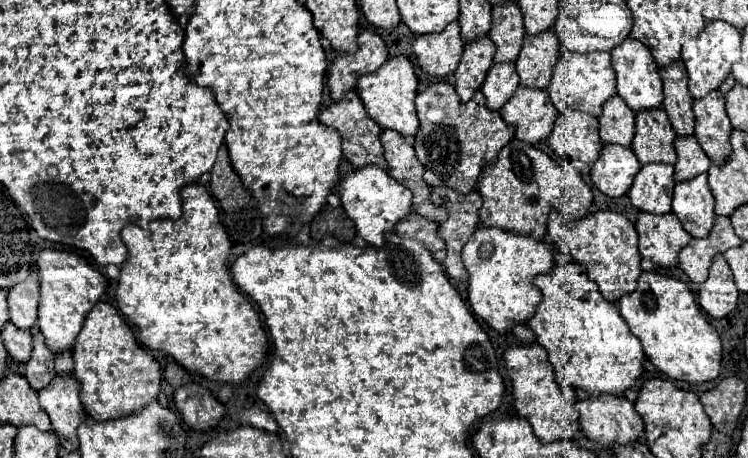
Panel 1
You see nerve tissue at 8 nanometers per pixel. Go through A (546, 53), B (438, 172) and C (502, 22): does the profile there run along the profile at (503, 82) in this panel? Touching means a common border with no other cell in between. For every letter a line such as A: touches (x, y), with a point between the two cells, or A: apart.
A: touches (517, 74)
B: touches (487, 105)
C: touches (504, 62)

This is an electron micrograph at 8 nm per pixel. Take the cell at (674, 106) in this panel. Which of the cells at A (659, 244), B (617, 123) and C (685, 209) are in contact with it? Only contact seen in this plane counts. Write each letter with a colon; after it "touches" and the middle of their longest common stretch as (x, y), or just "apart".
A: apart
B: apart
C: apart

